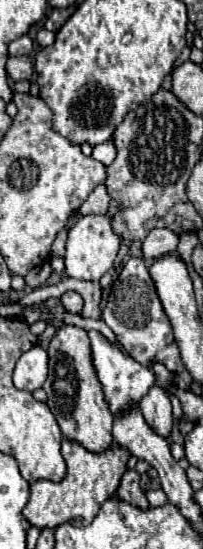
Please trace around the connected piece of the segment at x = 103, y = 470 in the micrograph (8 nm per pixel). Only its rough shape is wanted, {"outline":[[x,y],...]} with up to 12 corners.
{"outline":[[64,439],[60,483],[36,481],[22,517],[38,529],[90,525],[130,453]]}

